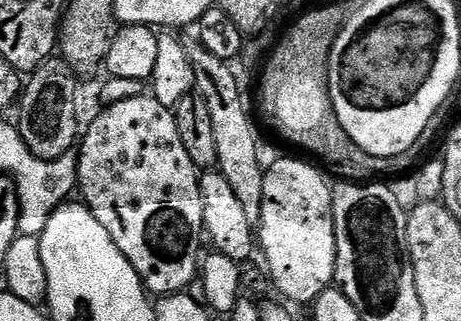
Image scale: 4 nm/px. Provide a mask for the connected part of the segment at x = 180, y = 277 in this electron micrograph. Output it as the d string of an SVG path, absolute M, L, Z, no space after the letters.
M142 94L100 110L102 112L90 122L89 129L84 129L79 140L77 183L79 196L80 192L82 196L80 199L99 226L111 234L127 262L131 262L146 293L157 298L184 293L188 289L185 287L199 276L205 223L199 169L191 162L191 154L187 154L183 138L179 138L174 109L163 106L152 95Z

